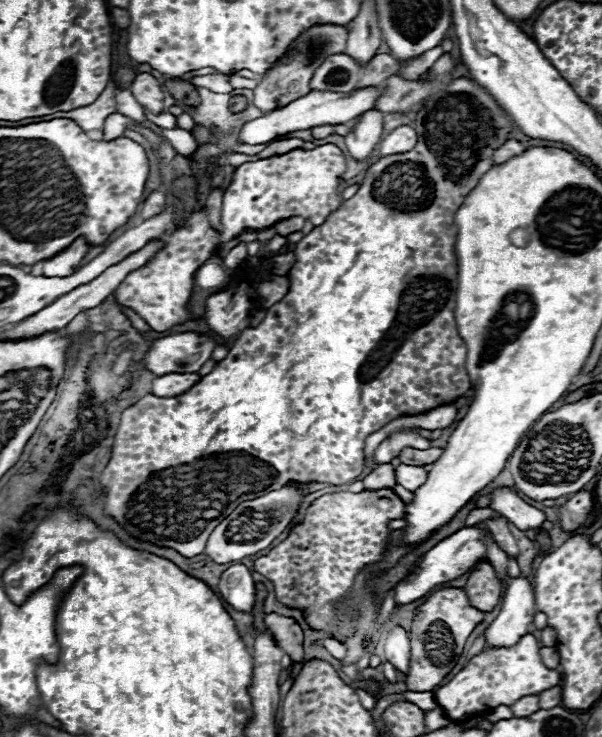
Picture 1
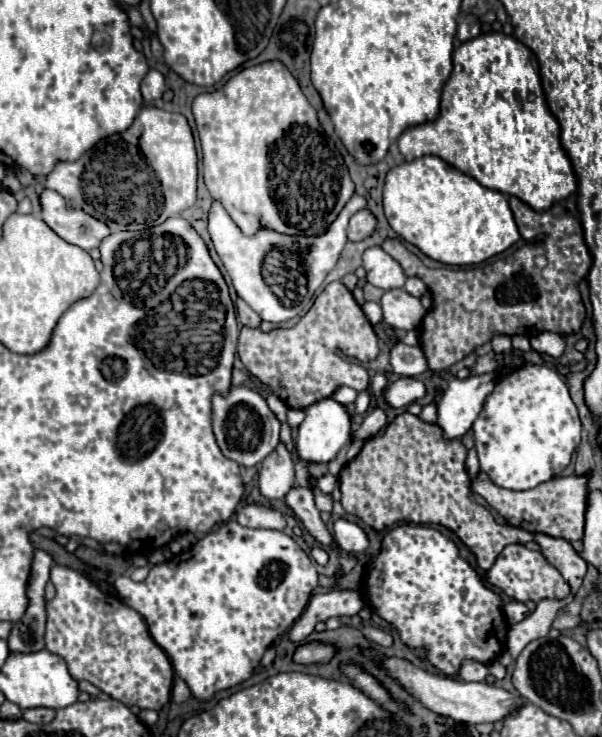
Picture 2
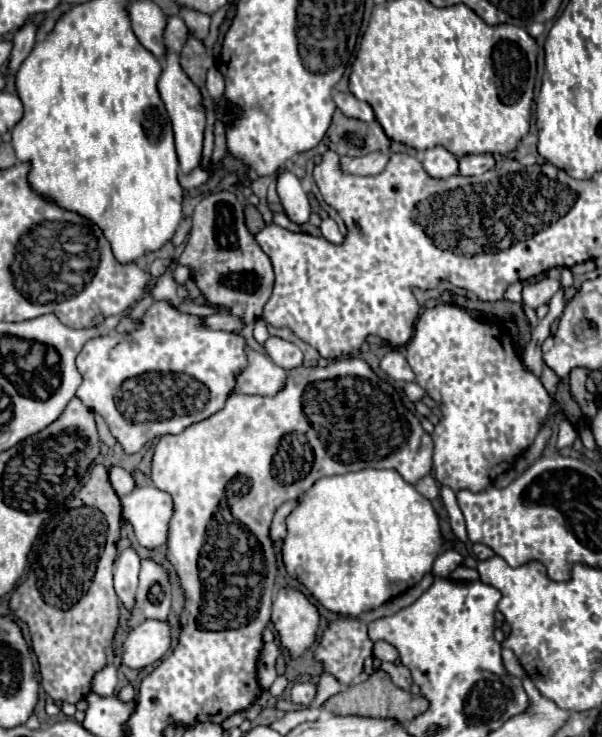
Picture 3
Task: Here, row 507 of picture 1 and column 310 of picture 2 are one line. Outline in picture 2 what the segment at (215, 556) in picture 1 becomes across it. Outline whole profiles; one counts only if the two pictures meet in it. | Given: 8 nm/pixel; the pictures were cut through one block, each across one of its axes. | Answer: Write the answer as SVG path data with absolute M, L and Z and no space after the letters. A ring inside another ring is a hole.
M354 194L350 202L344 206L336 222L330 226L326 234L320 238L306 238L306 236L284 236L276 234L272 230L260 230L252 238L244 236L240 228L234 224L234 220L228 216L228 212L220 206L220 202L212 202L210 210L210 236L214 242L214 248L224 262L232 284L238 292L238 296L266 322L288 322L296 316L300 316L308 304L312 302L314 292L324 282L328 272L336 266L338 256L346 244L346 228L348 218L366 208L366 198L360 194Z

